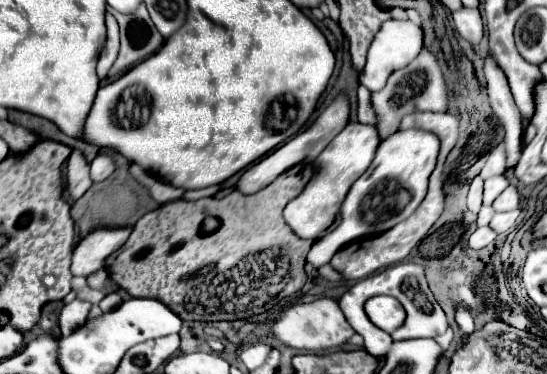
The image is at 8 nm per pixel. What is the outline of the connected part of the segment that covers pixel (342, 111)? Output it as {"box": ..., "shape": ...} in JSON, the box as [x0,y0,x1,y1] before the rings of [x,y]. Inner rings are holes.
{"box":[236,96,350,194],"shape":[[[338,96],[338,98],[314,120],[314,124],[312,124],[308,130],[296,134],[296,136],[294,136],[292,140],[288,140],[284,146],[280,146],[280,148],[276,148],[274,152],[266,154],[262,160],[250,164],[250,166],[244,170],[244,174],[238,178],[236,190],[242,192],[242,194],[256,194],[258,190],[262,190],[262,188],[266,188],[270,182],[274,182],[274,180],[276,180],[282,172],[286,172],[288,168],[292,168],[292,166],[304,162],[306,158],[316,160],[318,154],[332,142],[332,138],[348,124],[348,114],[350,114],[348,100],[346,100],[344,96]]]}

